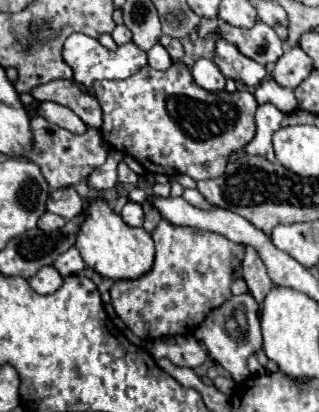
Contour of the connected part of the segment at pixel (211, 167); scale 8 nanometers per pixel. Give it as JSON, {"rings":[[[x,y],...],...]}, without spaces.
{"rings":[[[174,62],[168,70],[158,72],[150,66],[144,66],[140,72],[126,80],[102,80],[94,84],[94,94],[100,102],[104,124],[102,124],[102,138],[118,152],[124,152],[136,158],[146,172],[152,174],[186,174],[190,178],[204,180],[204,178],[220,178],[226,172],[226,162],[234,148],[244,148],[256,132],[254,112],[258,102],[246,90],[238,90],[234,94],[222,92],[206,92],[200,88],[190,70],[184,62]]]}

